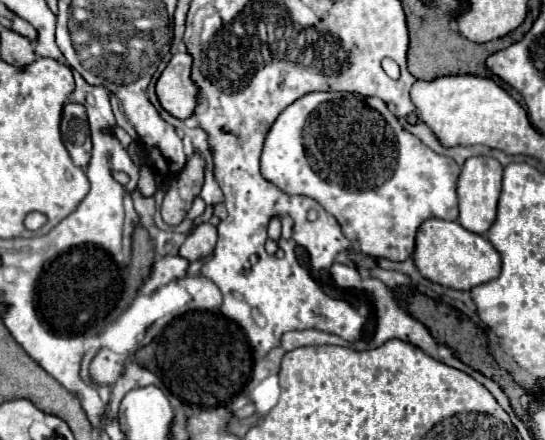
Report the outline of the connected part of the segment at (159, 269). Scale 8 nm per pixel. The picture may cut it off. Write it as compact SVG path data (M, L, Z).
M157 258L153 262L153 274L149 274L149 278L145 278L139 294L151 294L169 282L185 278L187 266L189 266L189 262L185 258Z

